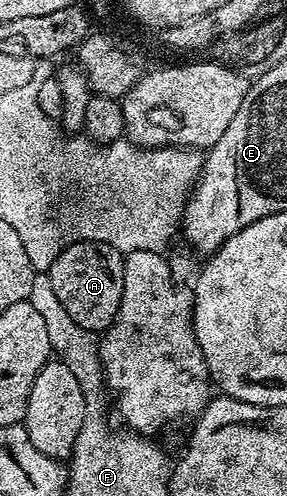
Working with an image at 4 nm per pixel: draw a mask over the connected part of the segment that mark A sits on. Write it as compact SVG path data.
M72 242L47 271L49 286L74 326L90 332L103 332L115 320L123 300L123 264L120 250L102 242Z

